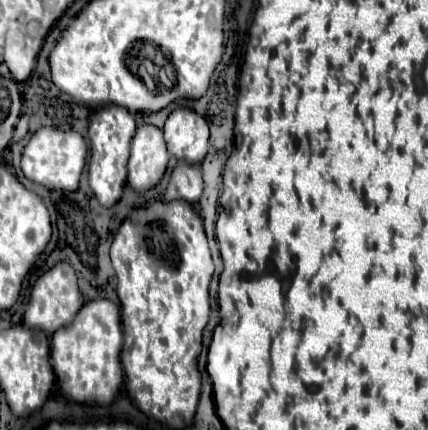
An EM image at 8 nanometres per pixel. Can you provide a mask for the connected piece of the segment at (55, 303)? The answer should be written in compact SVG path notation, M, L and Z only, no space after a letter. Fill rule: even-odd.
M59 263L51 271L47 271L43 277L37 279L31 291L27 311L23 315L23 325L29 329L43 331L45 335L53 335L55 331L71 325L71 321L75 319L75 313L83 307L83 303L85 301L77 289L77 277L75 277L73 267L69 263Z

